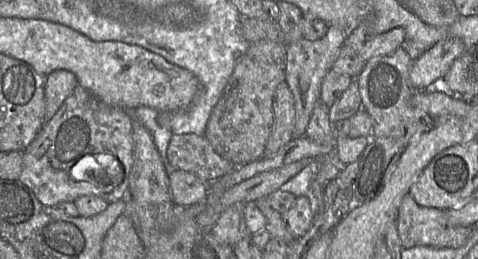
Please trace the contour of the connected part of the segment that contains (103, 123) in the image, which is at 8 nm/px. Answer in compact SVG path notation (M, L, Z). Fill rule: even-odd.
M77 84L53 117L45 122L40 131L24 150L23 169L18 178L29 187L36 198L46 206L56 207L61 202L75 201L82 195L96 195L108 203L128 198L129 178L133 166L133 118L130 111L106 104ZM107 154L111 157L110 171L90 174L89 180L74 181L70 177L71 167L86 155Z

